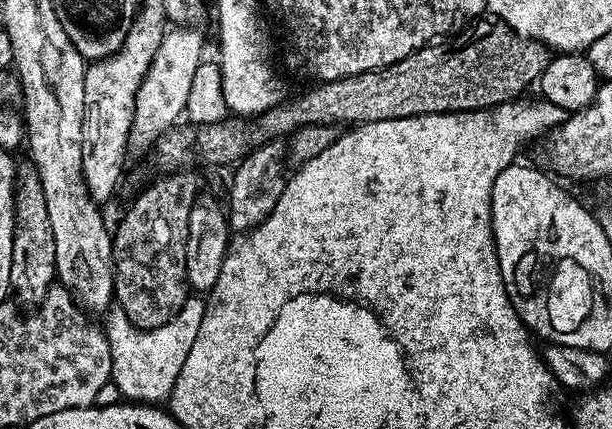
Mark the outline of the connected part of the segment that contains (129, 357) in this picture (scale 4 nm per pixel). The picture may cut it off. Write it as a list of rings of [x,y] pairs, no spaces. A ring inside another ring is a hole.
[[[190,296],[169,322],[147,330],[133,325],[119,304],[115,302],[110,305],[105,314],[105,331],[108,346],[111,348],[110,381],[114,387],[117,386],[122,397],[143,404],[161,404],[168,401],[199,333],[205,305],[206,301],[202,297]]]

